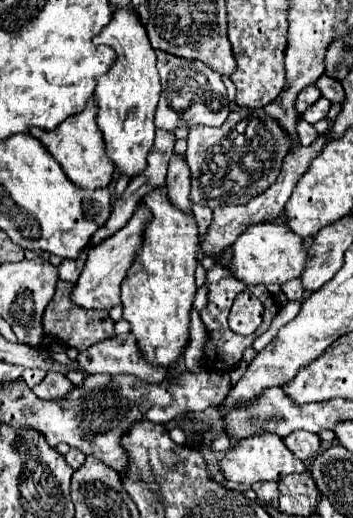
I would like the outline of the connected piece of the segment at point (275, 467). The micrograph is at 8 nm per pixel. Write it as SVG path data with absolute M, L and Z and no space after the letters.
M262 432L262 434L254 434L246 440L240 440L222 460L220 460L220 468L224 472L224 476L232 482L240 482L240 484L256 484L256 482L278 482L288 474L304 474L306 466L302 460L298 460L284 444L282 438L278 438L276 434L270 432Z

